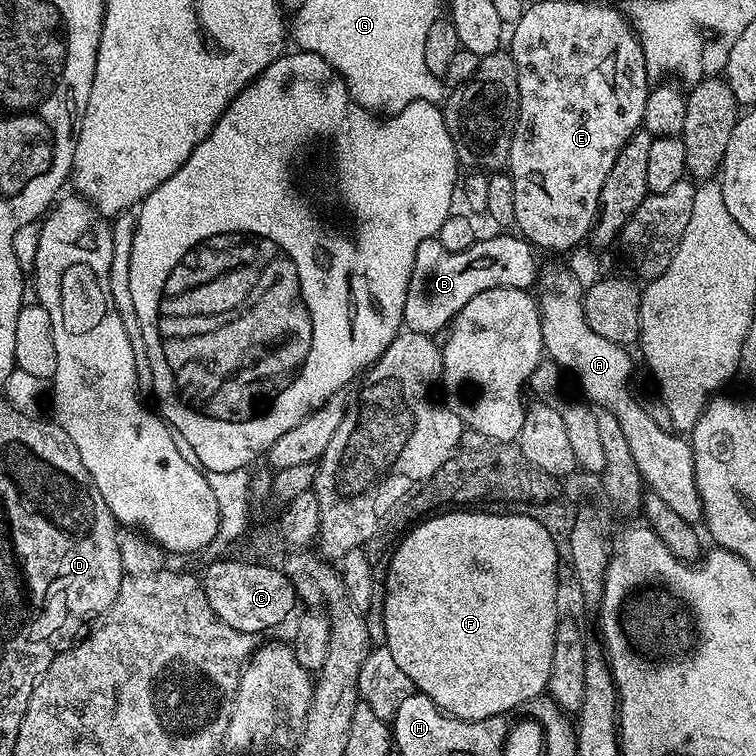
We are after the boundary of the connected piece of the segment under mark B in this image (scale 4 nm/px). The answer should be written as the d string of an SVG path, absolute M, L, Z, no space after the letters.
M511 235L492 236L489 240L480 238L474 246L470 246L470 250L458 250L457 252L446 250L446 246L442 246L438 238L422 242L418 246L418 254L414 254L410 286L406 290L404 328L410 332L435 337L436 332L443 333L451 325L453 318L460 313L462 306L466 306L466 302L470 302L470 298L474 298L474 294L482 294L482 290L494 290L495 288L531 289L537 283L538 273L541 271L540 264L536 261L537 249L519 235Z

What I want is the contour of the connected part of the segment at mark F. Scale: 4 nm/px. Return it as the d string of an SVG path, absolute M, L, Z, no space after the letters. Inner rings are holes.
M444 510L439 514L429 515L427 518L421 519L415 526L404 536L404 541L396 548L396 553L391 553L388 561L387 572L382 581L382 593L384 595L384 620L386 628L385 645L390 650L390 654L394 654L394 662L398 662L398 670L406 673L406 678L410 678L413 689L421 696L428 696L450 716L457 716L459 720L485 720L491 716L504 716L517 708L523 709L526 702L543 697L548 687L548 679L550 678L550 662L554 658L554 642L556 641L556 625L562 619L560 613L560 596L556 593L556 567L562 564L561 558L556 553L556 539L550 534L550 530L546 530L546 526L542 526L542 522L534 522L531 514L519 516L516 510Z

